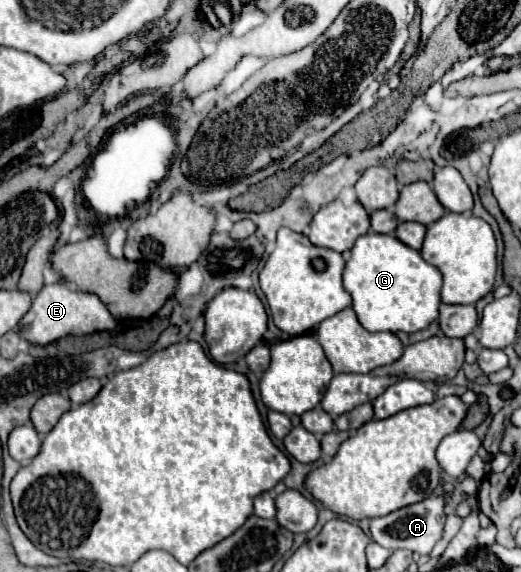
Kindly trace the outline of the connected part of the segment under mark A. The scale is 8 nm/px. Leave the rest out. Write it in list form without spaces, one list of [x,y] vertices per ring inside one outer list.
[[[428,497],[426,501],[402,507],[390,515],[370,519],[370,533],[376,543],[388,549],[410,549],[418,553],[430,553],[444,529],[444,505],[442,497]]]

